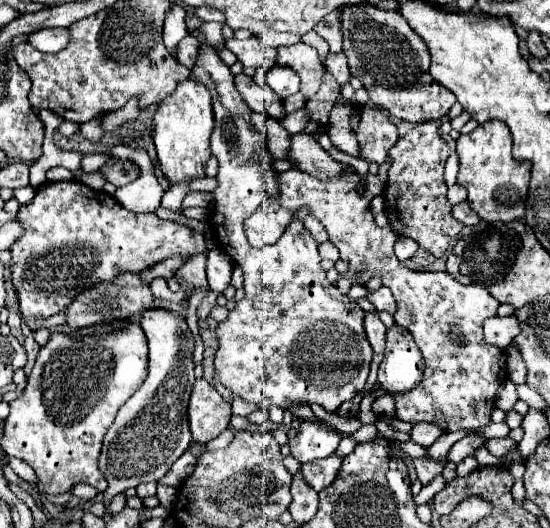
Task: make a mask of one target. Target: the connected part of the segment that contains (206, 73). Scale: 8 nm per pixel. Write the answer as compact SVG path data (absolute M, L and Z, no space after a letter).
M198 28L190 30L190 34L196 34L200 42L198 60L190 70L190 78L210 90L214 110L214 132L210 136L210 148L220 162L220 170L216 176L218 188L214 190L216 204L212 228L216 234L218 248L222 248L238 266L242 266L243 288L246 290L246 296L236 304L236 308L229 311L226 320L220 322L216 328L216 376L222 386L238 394L242 400L252 402L264 410L268 410L272 404L280 406L282 410L286 410L290 404L320 404L326 412L334 412L340 404L362 394L366 386L374 354L364 332L364 310L356 304L356 300L348 298L328 282L326 272L320 268L318 244L306 232L302 222L290 222L282 238L272 246L254 248L248 242L244 234L244 220L252 216L260 202L266 198L266 184L274 184L276 172L270 166L270 156L262 154L262 158L256 158L256 152L264 148L264 138L254 130L250 122L252 112L248 110L248 106L244 106L244 100L234 88L234 76L230 68L218 58L216 50L204 42Z

